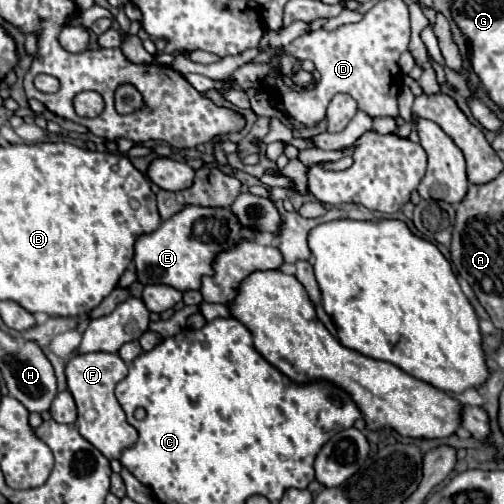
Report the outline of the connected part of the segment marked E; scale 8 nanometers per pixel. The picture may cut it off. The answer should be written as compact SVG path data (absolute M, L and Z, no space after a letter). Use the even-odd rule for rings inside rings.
M187 206L179 214L161 222L161 226L151 234L139 234L135 242L135 272L137 280L147 284L167 284L181 292L199 290L201 276L211 274L211 264L215 254L223 248L231 248L241 238L251 240L253 230L241 228L237 218L229 208L203 208Z

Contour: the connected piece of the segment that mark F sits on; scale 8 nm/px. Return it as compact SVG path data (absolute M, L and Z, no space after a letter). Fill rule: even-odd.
M91 352L91 354L75 354L65 368L69 392L75 398L79 418L77 426L85 440L89 440L105 458L119 460L123 450L131 448L137 442L137 430L127 424L123 408L115 398L115 386L127 376L127 364L119 358L119 354L107 352Z

